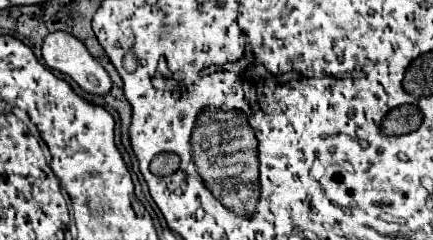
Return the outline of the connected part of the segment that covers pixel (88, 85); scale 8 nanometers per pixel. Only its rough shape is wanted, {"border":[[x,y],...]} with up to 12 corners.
{"border":[[65,31],[43,41],[43,59],[83,91],[105,95],[111,79],[83,41]]}

